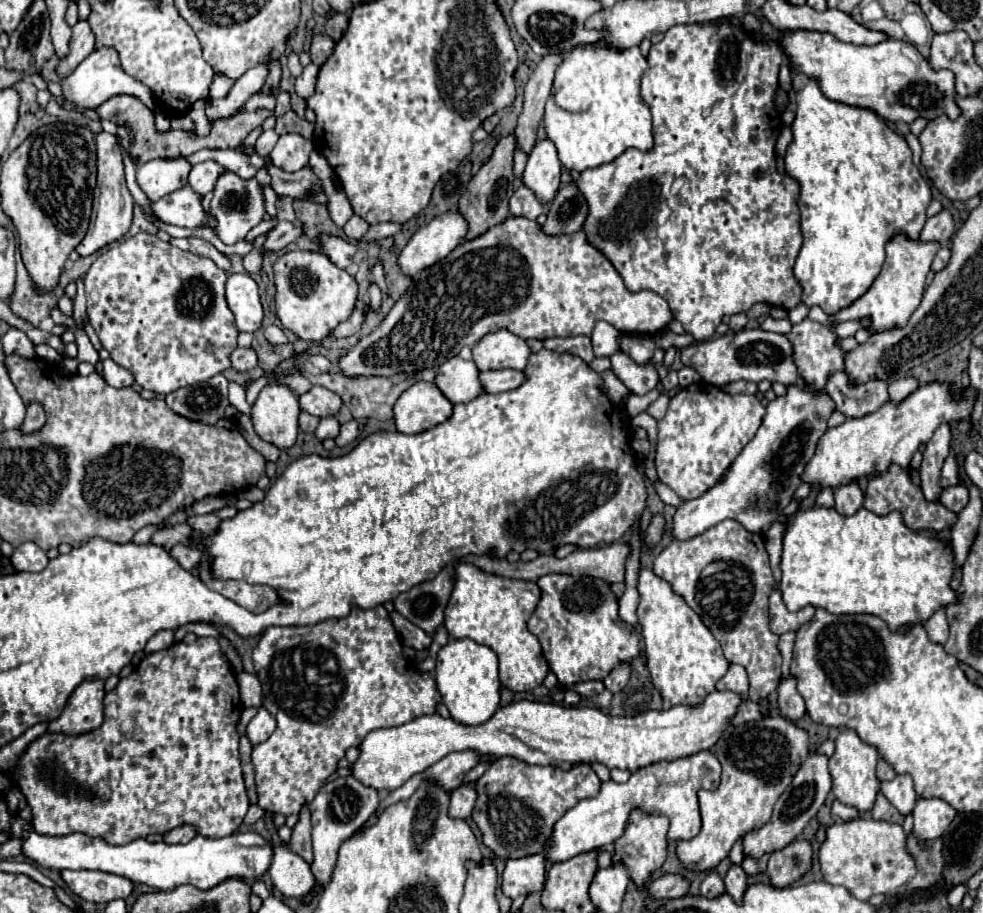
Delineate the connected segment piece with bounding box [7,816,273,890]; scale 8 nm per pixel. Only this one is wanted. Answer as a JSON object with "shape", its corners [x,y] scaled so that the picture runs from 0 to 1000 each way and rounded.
{"shape":[[[13,894],[9,900],[7,916],[21,920],[23,922],[21,933],[42,951],[52,951],[58,955],[68,951],[103,953],[125,959],[133,966],[150,968],[160,975],[174,975],[182,968],[196,968],[204,975],[211,975],[231,962],[263,962],[272,955],[278,940],[276,924],[270,922],[261,911],[233,913],[227,918],[198,916],[190,924],[168,924],[168,922],[152,922],[150,918],[139,918],[131,924],[115,927],[105,918],[95,918],[82,911],[74,911],[68,916],[38,913],[32,900],[27,900],[21,894]]]}

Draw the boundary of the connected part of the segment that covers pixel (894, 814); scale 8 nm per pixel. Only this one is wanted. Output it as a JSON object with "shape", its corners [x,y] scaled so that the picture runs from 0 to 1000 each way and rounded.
{"shape":[[[896,867],[892,870],[892,878],[890,878],[888,887],[886,887],[886,896],[890,896],[890,898],[906,898],[906,900],[913,900],[913,903],[919,903],[919,898],[921,898],[921,894]]]}

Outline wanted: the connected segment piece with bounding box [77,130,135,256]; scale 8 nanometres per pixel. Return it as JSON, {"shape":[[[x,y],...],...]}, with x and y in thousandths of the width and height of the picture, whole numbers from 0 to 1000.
{"shape":[[[101,145],[97,149],[99,153],[99,204],[101,204],[101,226],[99,226],[99,239],[97,239],[97,250],[91,250],[86,261],[82,263],[82,267],[78,269],[80,280],[89,280],[95,278],[97,274],[105,272],[111,265],[121,263],[133,248],[133,239],[135,239],[135,226],[137,219],[127,202],[127,184],[125,184],[125,171],[123,171],[123,162],[119,156],[119,149],[111,147],[111,145]]]}

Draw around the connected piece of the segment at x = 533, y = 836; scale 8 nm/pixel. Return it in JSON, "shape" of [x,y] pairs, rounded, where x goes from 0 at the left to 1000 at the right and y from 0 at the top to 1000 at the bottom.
{"shape":[[[512,828],[499,837],[499,841],[485,854],[485,881],[481,887],[481,898],[491,911],[493,927],[506,935],[508,940],[530,940],[536,935],[552,933],[554,920],[558,918],[558,909],[563,900],[581,883],[591,878],[593,874],[605,872],[609,867],[611,854],[601,843],[599,837],[587,837],[581,843],[571,843],[569,839],[542,839],[536,835],[530,835],[522,828]]]}

